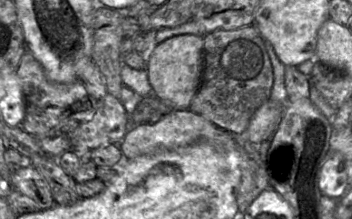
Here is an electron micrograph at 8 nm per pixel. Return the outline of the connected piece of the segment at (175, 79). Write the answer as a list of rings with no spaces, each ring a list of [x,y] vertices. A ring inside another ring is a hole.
[[[193,34],[173,36],[156,44],[147,67],[152,93],[167,104],[180,110],[188,110],[201,84],[203,50],[203,36]]]

